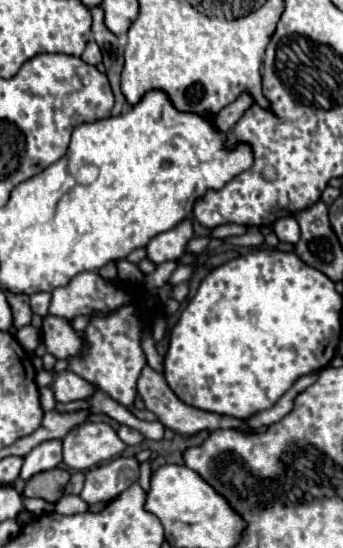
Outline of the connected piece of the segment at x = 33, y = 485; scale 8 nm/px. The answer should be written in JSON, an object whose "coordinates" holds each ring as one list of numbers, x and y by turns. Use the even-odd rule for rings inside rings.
{"coordinates":[[53,468,47,472,35,474,27,484,25,484,25,496,27,498,43,498,51,504,61,500,63,488,69,482,69,472,63,468]]}

